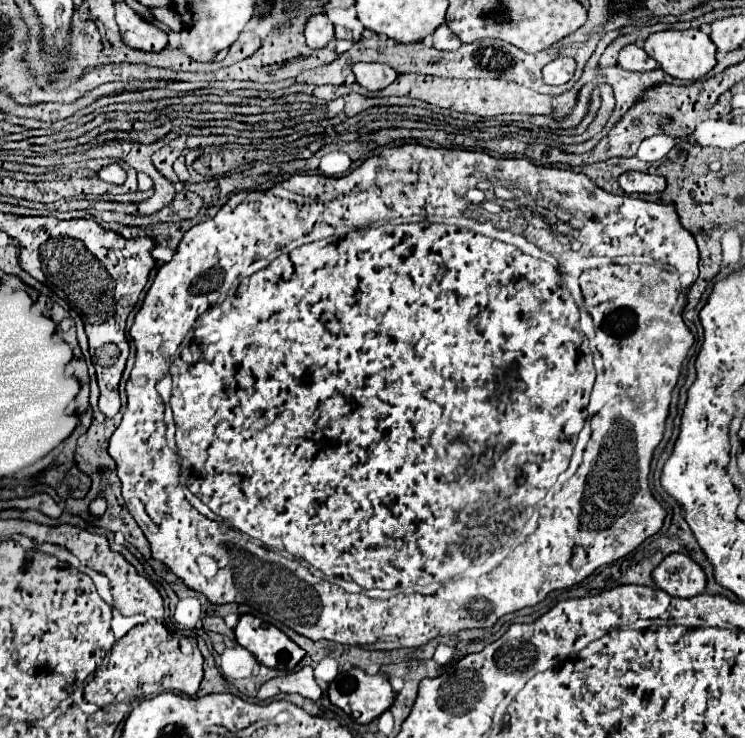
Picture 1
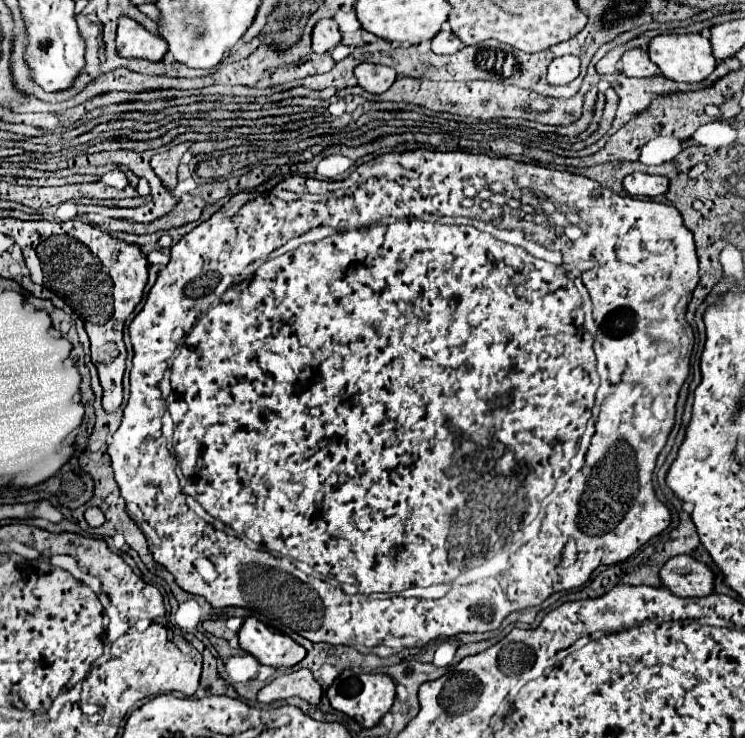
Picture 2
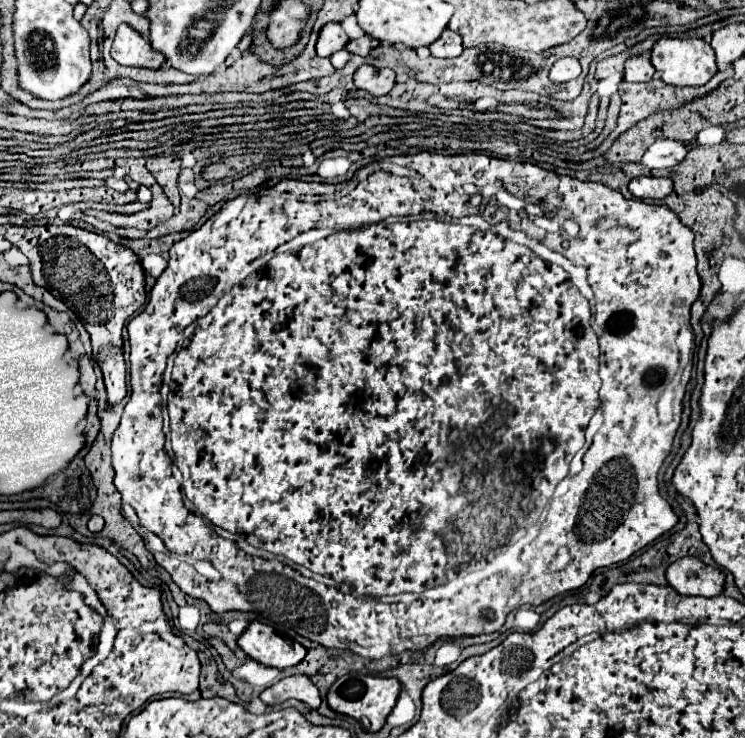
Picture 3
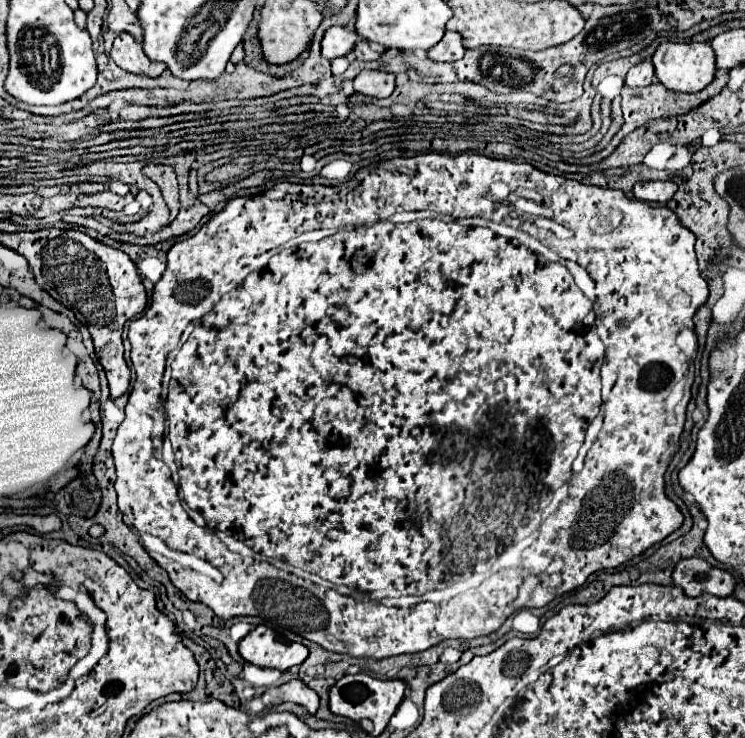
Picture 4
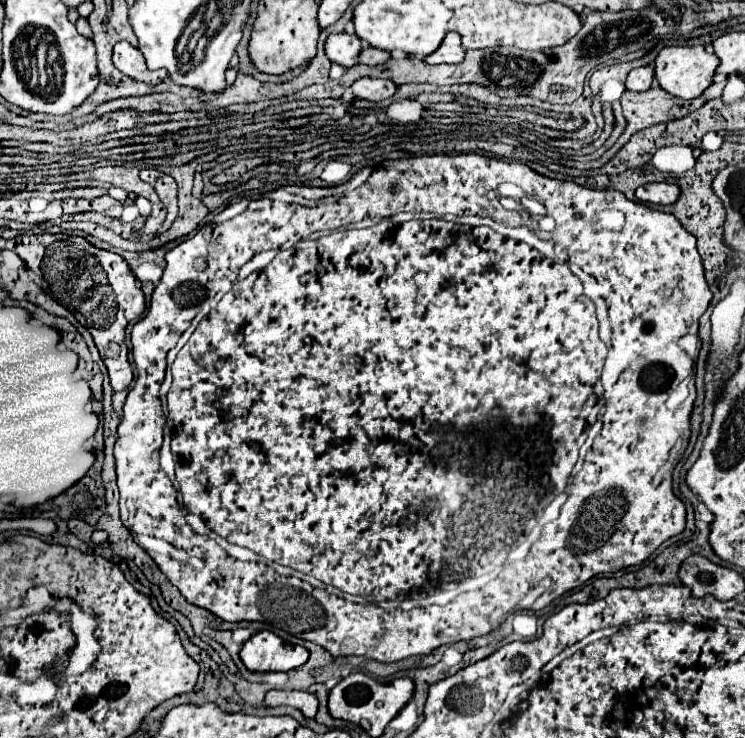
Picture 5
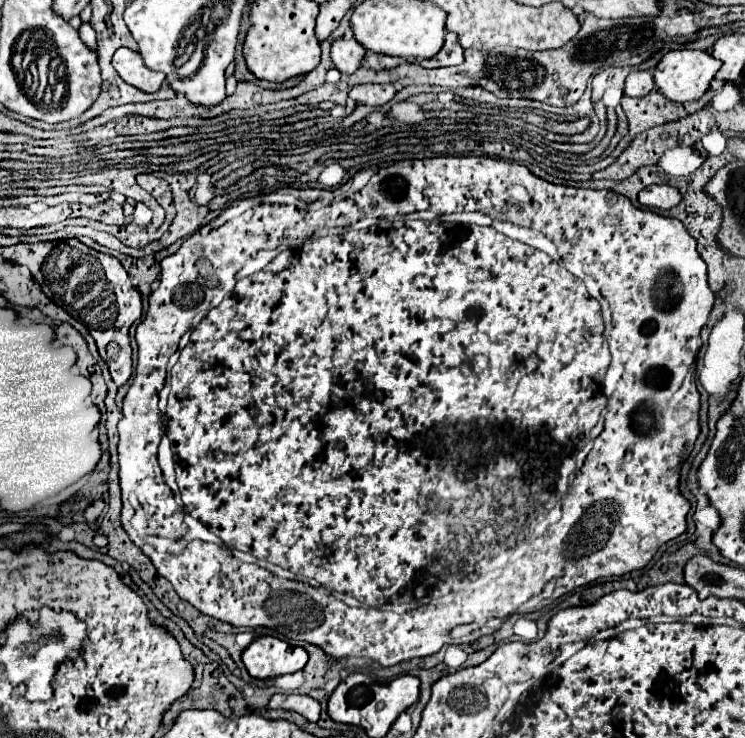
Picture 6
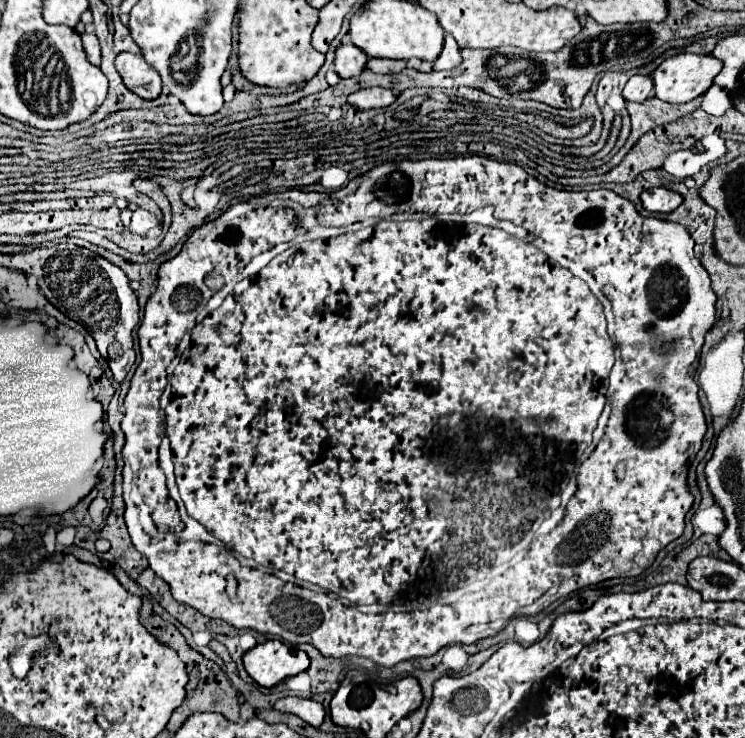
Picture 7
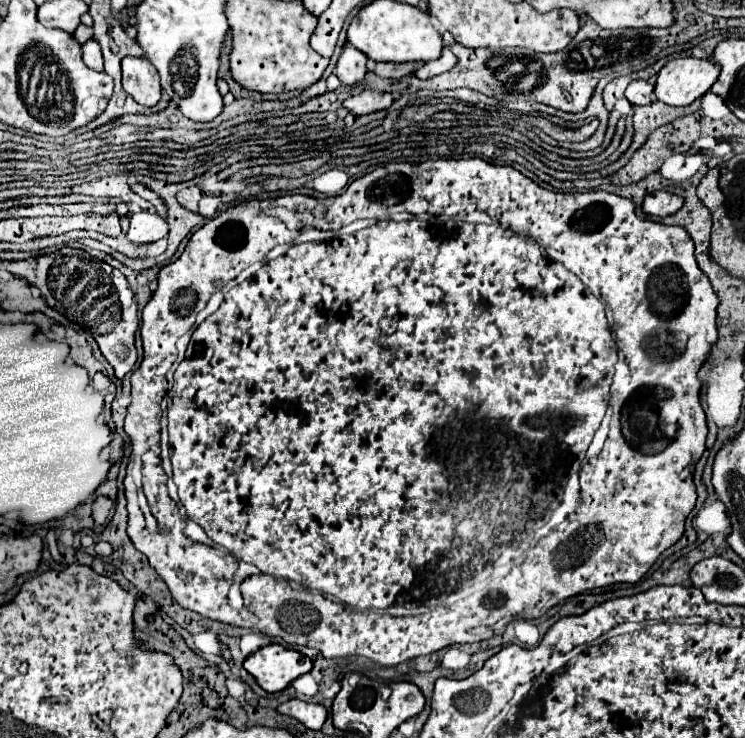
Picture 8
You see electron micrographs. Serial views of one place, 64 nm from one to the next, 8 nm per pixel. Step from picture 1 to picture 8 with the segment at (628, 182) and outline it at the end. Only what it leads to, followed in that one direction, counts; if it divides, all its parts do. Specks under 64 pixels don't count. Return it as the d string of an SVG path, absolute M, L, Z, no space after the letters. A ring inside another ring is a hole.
M664 190L650 192L644 198L642 210L650 216L672 216L682 208L682 198Z

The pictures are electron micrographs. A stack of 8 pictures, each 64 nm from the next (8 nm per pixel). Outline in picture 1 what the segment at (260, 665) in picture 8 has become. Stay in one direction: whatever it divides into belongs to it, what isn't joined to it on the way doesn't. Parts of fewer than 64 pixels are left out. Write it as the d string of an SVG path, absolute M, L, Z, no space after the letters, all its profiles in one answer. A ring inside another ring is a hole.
M252 614L240 618L234 634L236 634L236 642L242 648L250 650L256 656L256 660L268 668L294 670L296 664L306 654L282 630L262 622Z

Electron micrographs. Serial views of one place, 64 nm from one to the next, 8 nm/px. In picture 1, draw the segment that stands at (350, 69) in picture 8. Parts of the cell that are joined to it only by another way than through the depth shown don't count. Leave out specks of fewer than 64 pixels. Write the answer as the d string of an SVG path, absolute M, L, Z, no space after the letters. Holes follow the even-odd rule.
M312 16L306 24L306 42L310 48L320 50L334 40L334 24L326 16Z

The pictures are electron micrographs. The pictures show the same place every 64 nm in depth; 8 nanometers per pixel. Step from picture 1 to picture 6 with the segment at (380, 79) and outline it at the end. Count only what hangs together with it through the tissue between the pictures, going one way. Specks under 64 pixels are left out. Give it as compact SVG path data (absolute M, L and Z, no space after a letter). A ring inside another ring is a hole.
M360 84L350 90L350 98L366 106L384 106L394 98L396 90L392 84Z

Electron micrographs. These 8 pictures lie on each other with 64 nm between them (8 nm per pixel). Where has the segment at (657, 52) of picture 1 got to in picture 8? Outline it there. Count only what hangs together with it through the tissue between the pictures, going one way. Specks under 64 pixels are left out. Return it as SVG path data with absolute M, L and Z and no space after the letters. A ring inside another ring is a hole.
M674 58L666 62L666 66L660 70L656 78L656 88L654 94L660 102L670 104L670 106L688 106L696 98L702 98L712 84L718 80L720 66L714 64L712 60L698 60L698 58Z

